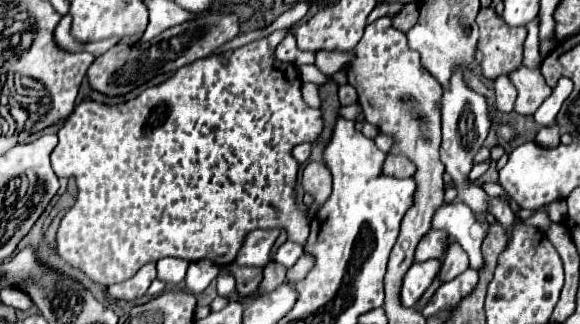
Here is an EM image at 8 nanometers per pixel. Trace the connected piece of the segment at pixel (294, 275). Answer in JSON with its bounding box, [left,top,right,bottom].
[286,255,314,283]

